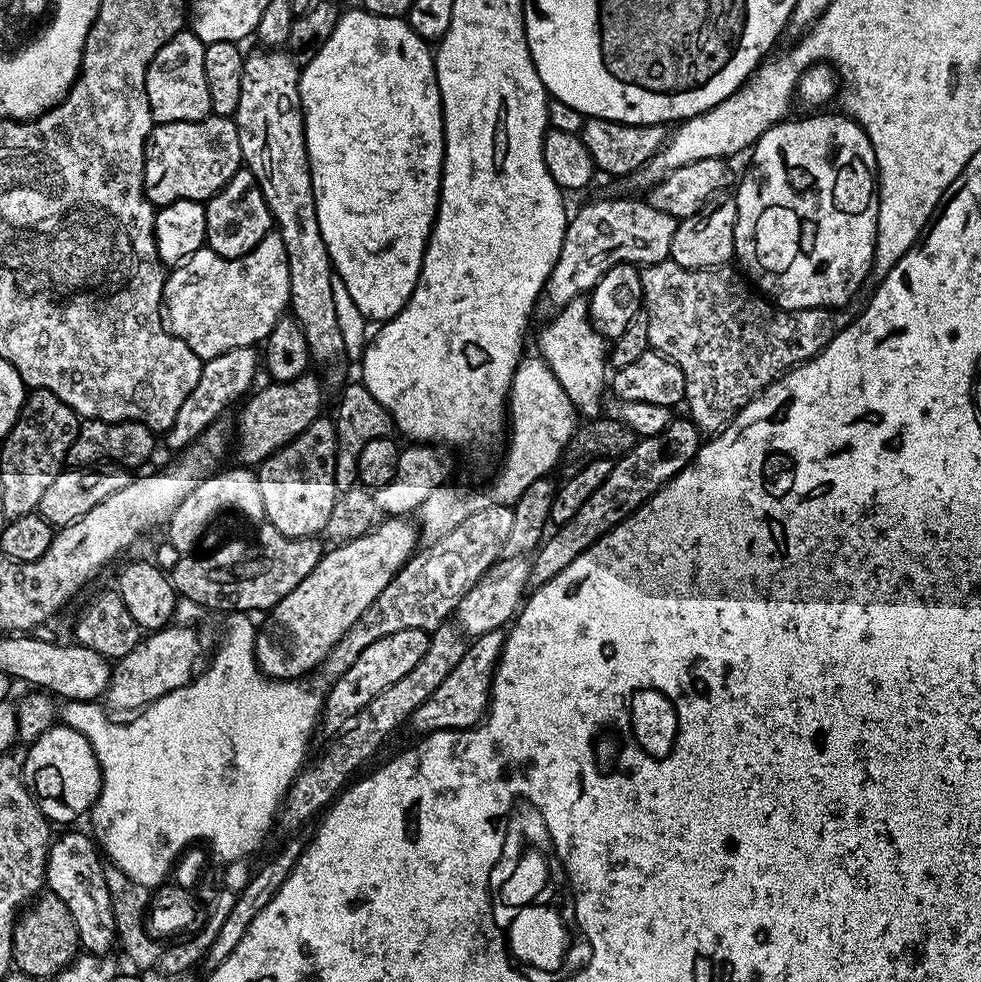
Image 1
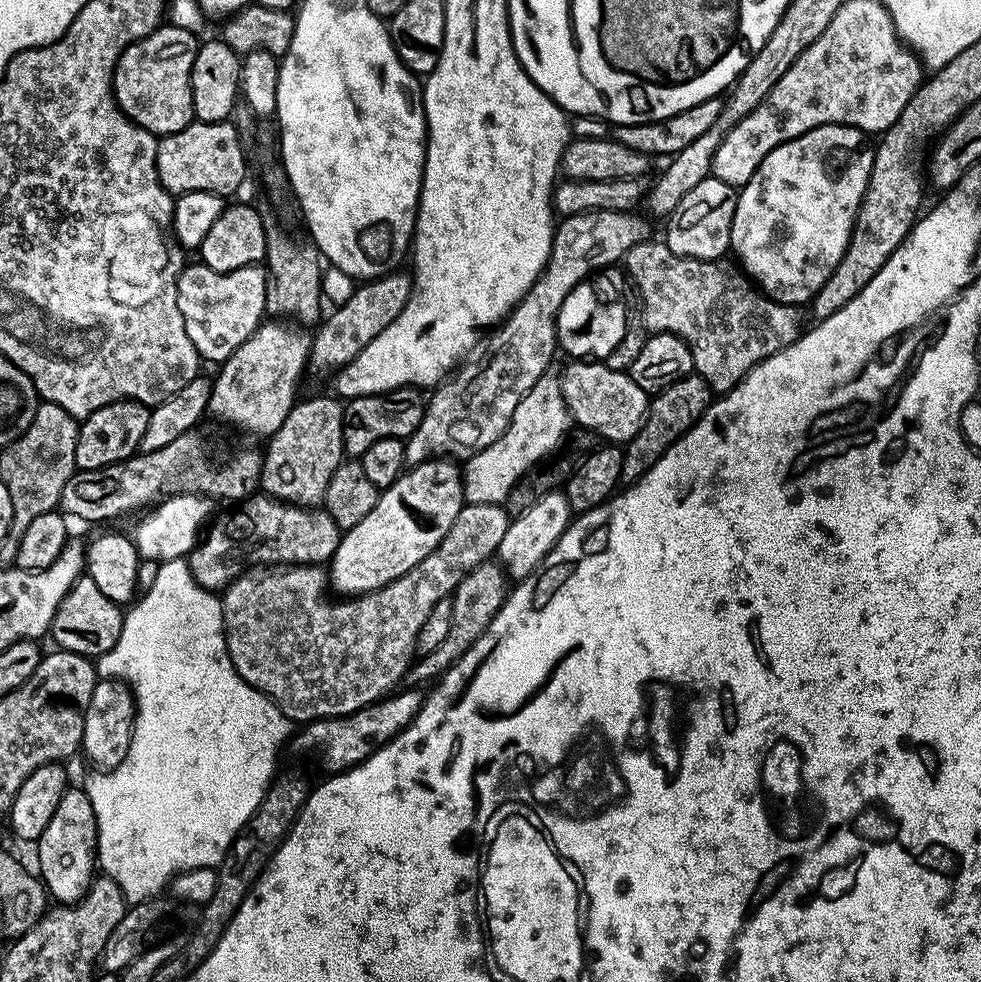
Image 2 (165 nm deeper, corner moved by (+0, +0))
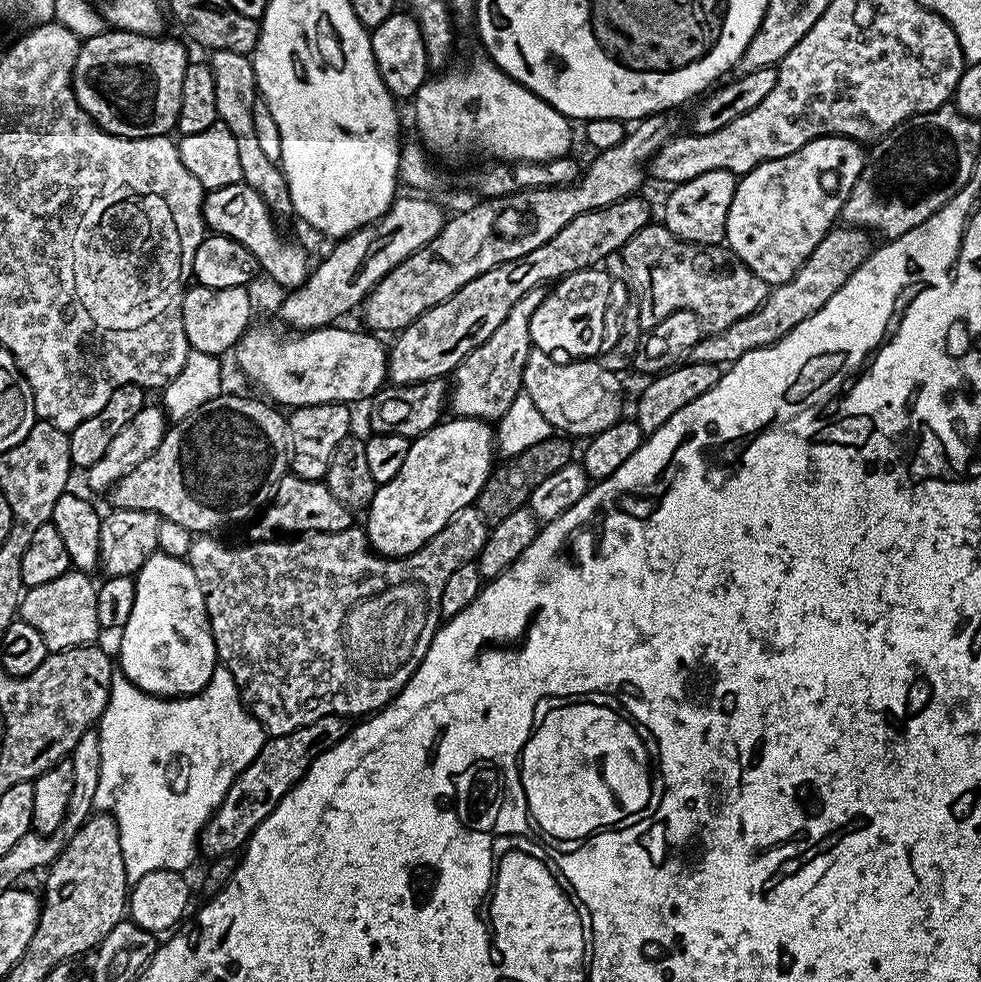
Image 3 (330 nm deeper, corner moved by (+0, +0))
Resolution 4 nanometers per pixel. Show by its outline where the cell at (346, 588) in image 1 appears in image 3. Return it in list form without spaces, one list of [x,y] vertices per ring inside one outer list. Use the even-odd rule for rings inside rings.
[[[451,419],[415,437],[408,445],[402,470],[390,482],[377,487],[366,509],[366,531],[373,552],[389,558],[409,556],[430,542],[458,510],[475,505],[476,496],[494,467],[494,428],[483,420]]]

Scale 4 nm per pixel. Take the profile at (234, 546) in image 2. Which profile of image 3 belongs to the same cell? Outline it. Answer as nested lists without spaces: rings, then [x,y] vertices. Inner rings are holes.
[[[286,474],[276,484],[270,503],[259,513],[256,525],[252,528],[251,539],[275,540],[281,534],[307,534],[310,532],[341,532],[353,527],[353,509],[342,506],[334,494],[330,494],[323,480],[307,480],[301,476]]]

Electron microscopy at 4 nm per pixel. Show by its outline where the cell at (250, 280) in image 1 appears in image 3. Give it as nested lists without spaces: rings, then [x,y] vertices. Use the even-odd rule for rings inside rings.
[[[192,286],[185,291],[182,310],[182,326],[186,330],[188,347],[194,352],[205,352],[211,356],[231,353],[240,343],[240,337],[248,331],[252,320],[252,300],[248,297],[249,289],[227,288],[214,290]]]

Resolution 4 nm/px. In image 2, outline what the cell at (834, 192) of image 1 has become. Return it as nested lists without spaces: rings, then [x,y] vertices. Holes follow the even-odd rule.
[[[827,124],[821,128],[810,130],[766,154],[758,166],[758,170],[750,178],[750,182],[739,189],[736,197],[736,213],[732,223],[731,251],[736,251],[735,259],[742,265],[743,271],[758,285],[765,296],[770,296],[779,304],[795,304],[804,306],[811,301],[812,297],[822,290],[826,278],[834,274],[838,262],[842,260],[842,254],[846,252],[846,246],[850,240],[852,227],[856,221],[856,215],[860,209],[862,198],[866,194],[866,182],[870,178],[870,166],[872,165],[873,145],[868,145],[869,137],[861,132],[859,128],[848,128],[845,124]]]

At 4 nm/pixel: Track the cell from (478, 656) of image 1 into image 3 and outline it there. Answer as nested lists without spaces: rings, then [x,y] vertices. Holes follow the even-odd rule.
[[[327,716],[318,718],[318,722],[310,722],[310,726],[302,726],[290,734],[273,736],[265,739],[262,750],[258,750],[258,758],[242,770],[234,778],[230,790],[222,798],[222,802],[212,813],[208,825],[200,832],[198,848],[208,858],[217,856],[232,856],[239,853],[248,843],[252,831],[266,819],[278,806],[278,802],[297,784],[306,774],[306,770],[330,746],[342,742],[344,735],[348,733],[349,721],[343,716]]]

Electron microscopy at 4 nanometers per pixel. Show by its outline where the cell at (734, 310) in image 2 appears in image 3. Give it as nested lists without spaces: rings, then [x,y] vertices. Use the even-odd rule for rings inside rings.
[[[649,222],[645,228],[638,230],[630,242],[622,249],[624,256],[624,272],[628,275],[628,284],[636,295],[636,308],[641,329],[652,328],[662,318],[674,314],[678,310],[690,310],[700,319],[709,333],[721,332],[728,326],[734,326],[738,318],[746,318],[762,306],[767,298],[770,285],[762,282],[758,274],[754,274],[732,253],[732,249],[720,244],[691,244],[689,240],[678,238],[669,228],[660,222]]]

